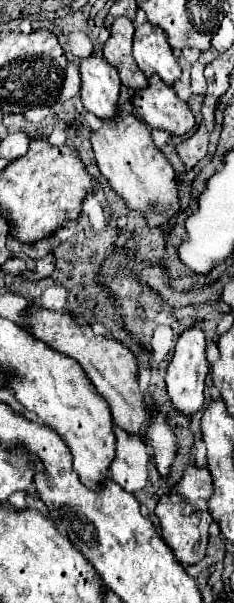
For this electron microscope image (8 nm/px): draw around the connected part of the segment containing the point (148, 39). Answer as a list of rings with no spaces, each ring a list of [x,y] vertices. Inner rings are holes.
[[[150,22],[136,28],[136,34],[134,34],[134,60],[146,76],[158,74],[170,86],[182,74],[182,68],[180,68],[178,60],[172,54],[172,48],[168,44],[166,34]]]

